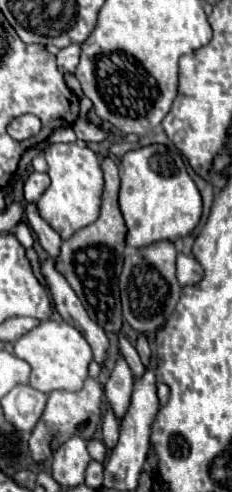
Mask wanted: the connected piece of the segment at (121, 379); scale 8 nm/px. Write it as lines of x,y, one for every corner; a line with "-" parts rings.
119,354
115,368
109,376
109,382
105,384
105,396
111,402
115,416
121,420
123,414
127,412
129,400
131,400
131,388
133,388
133,372
125,358

